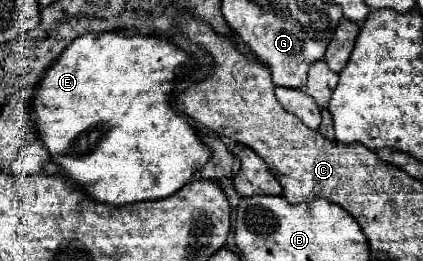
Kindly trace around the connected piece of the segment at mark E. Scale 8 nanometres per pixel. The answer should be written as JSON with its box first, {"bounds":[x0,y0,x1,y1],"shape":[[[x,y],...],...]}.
{"bounds":[32,33,210,205],"shape":[[[88,33],[82,35],[78,39],[74,39],[64,53],[56,59],[56,63],[46,71],[44,79],[38,85],[38,93],[34,97],[34,105],[32,105],[32,113],[36,117],[36,131],[40,141],[44,143],[44,147],[50,153],[50,159],[54,163],[60,165],[60,169],[68,175],[70,181],[74,181],[78,185],[78,189],[82,189],[88,197],[92,197],[98,203],[106,203],[106,205],[130,205],[130,203],[138,203],[138,201],[148,201],[148,199],[164,199],[172,193],[176,193],[178,189],[182,189],[192,175],[210,159],[210,149],[206,149],[202,145],[202,141],[196,137],[196,131],[180,117],[176,115],[170,105],[168,105],[168,95],[175,85],[175,70],[184,63],[188,55],[174,47],[172,43],[158,39],[158,37],[146,37],[146,35],[132,35],[132,37],[124,37],[122,33]]]}

